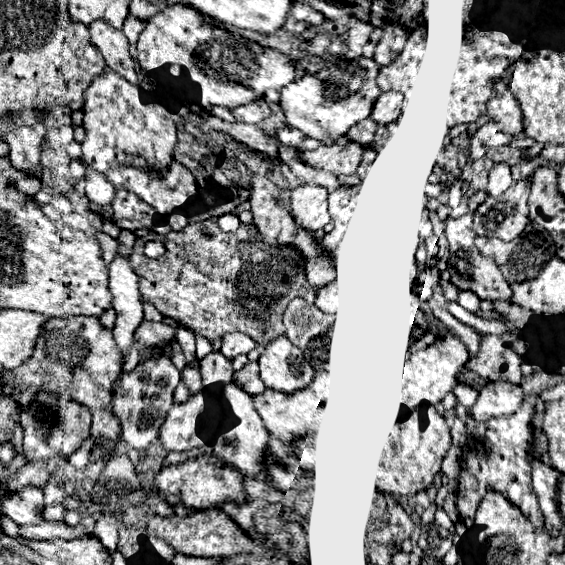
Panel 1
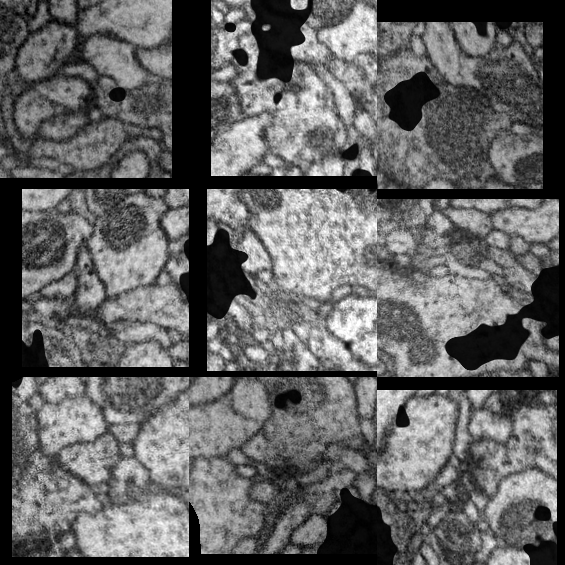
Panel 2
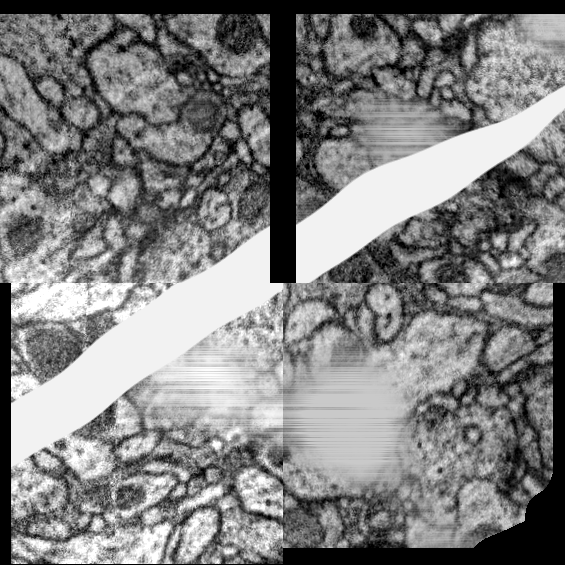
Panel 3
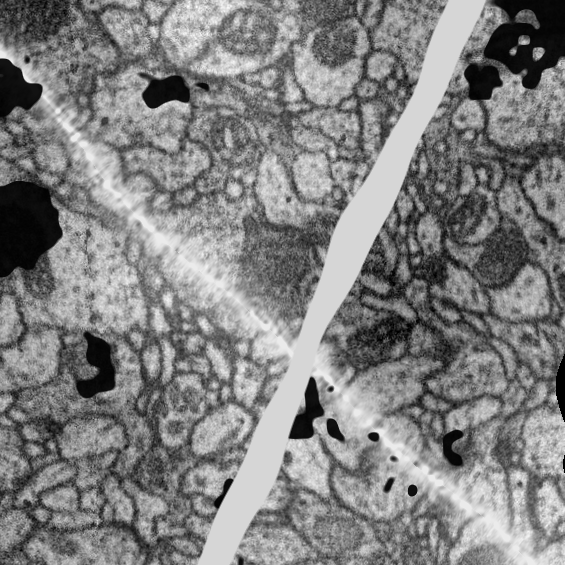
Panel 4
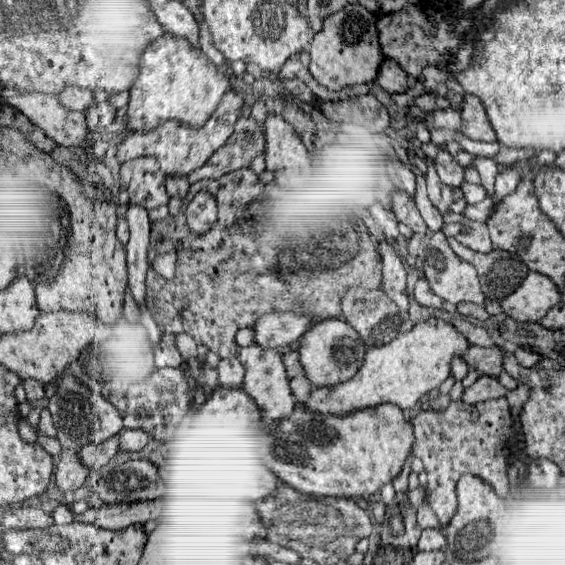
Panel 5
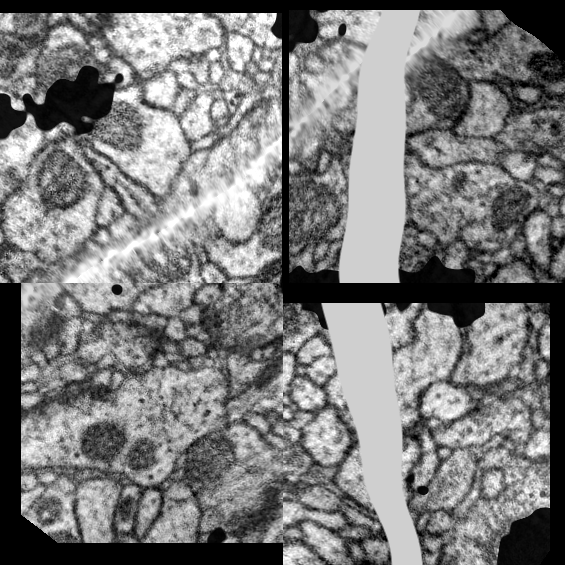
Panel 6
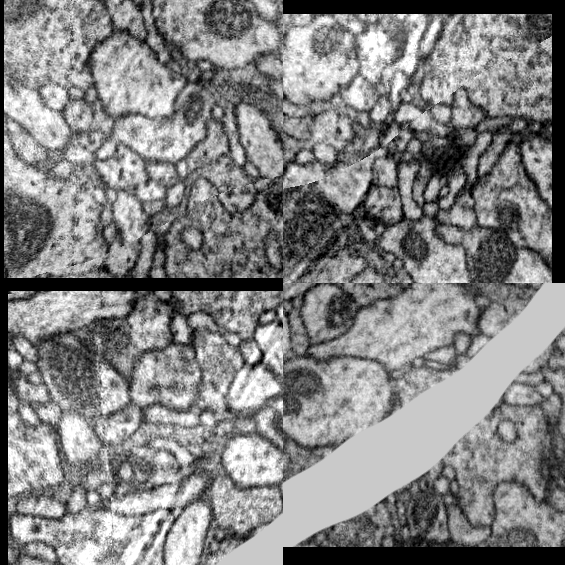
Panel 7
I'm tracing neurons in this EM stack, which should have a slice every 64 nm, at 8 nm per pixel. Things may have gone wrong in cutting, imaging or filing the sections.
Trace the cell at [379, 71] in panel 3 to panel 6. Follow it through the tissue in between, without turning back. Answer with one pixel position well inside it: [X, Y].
[162, 92]

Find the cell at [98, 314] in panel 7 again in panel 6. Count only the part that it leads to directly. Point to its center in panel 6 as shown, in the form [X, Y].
[175, 528]

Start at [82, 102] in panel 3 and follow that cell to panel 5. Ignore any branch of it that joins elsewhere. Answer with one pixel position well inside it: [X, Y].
[101, 116]

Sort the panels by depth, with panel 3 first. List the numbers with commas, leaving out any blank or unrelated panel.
3, 7, 5, 1, 4, 2, 6

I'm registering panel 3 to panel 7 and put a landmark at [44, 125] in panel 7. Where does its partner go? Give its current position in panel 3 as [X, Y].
[39, 126]

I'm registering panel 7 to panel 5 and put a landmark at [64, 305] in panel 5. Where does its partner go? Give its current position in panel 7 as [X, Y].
[67, 273]

